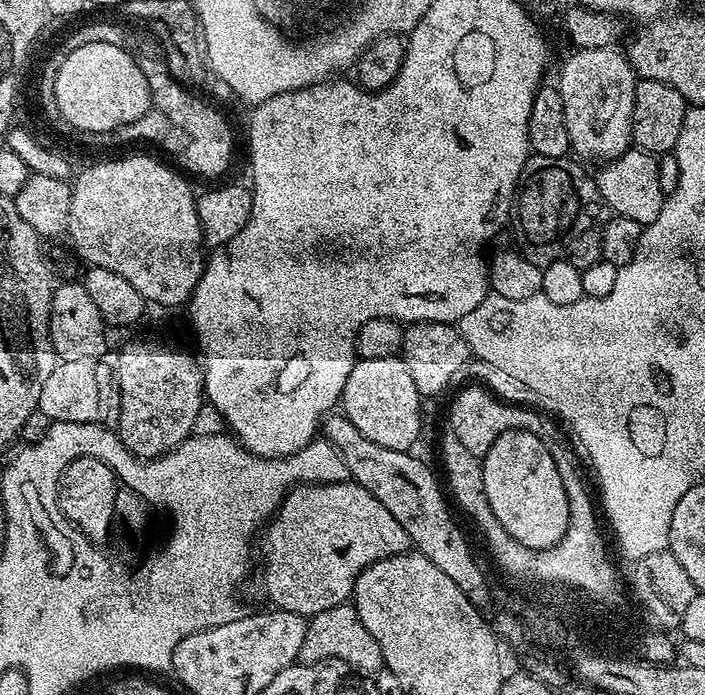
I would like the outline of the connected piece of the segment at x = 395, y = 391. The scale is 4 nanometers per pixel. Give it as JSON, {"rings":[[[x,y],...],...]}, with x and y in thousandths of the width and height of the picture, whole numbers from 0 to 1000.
{"rings":[[[566,511],[553,515],[506,517],[496,532],[496,544],[491,544],[491,555],[482,568],[481,586],[485,597],[496,601],[502,613],[508,613],[508,624],[519,624],[525,636],[543,645],[577,650],[583,637],[596,627],[596,577],[599,571],[593,555],[587,555],[587,544],[582,544],[582,532],[576,532],[576,521]]]}

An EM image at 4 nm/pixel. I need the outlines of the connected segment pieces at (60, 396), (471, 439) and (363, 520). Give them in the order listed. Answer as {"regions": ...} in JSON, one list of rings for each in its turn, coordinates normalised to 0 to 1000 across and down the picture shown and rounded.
{"regions":[[[[140,514],[84,519],[60,555],[52,588],[65,596],[71,606],[166,612],[170,603],[172,567],[163,531],[157,522],[149,521],[149,517]]],[[[664,555],[643,573],[635,587],[635,612],[633,613],[650,630],[650,636],[661,643],[661,647],[679,658],[685,658],[699,640],[701,632],[706,630],[706,624],[718,619],[740,617],[757,624],[780,649],[780,656],[791,672],[791,682],[797,686],[797,699],[803,699],[803,711],[811,717],[817,714],[817,702],[828,696],[824,658],[820,650],[814,652],[816,643],[801,617],[784,600],[780,601],[740,584],[726,584],[702,576],[689,560],[681,555]]],[[[498,689],[478,696],[426,694],[403,715],[390,742],[380,750],[367,773],[366,794],[367,799],[369,794],[374,799],[369,840],[387,876],[441,889],[457,878],[495,868],[505,849],[505,833],[513,826],[513,820],[519,820],[530,809],[577,794],[580,788],[579,768],[569,753],[513,698]]]]}

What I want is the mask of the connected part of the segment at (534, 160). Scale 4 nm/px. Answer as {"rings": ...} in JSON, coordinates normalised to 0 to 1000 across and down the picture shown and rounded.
{"rings":[[[759,222],[750,223],[749,232],[745,233],[732,263],[732,278],[726,282],[723,328],[732,332],[730,350],[752,377],[770,383],[796,373],[814,348],[814,342],[820,342],[820,337],[845,328],[864,309],[865,301],[858,294],[844,258],[837,247],[834,253],[827,240],[833,242],[811,227],[774,227]]]}

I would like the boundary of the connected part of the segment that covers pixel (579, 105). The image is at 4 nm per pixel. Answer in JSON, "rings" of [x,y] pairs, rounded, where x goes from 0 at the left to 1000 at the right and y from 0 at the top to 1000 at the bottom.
{"rings":[[[820,69],[794,98],[791,125],[803,164],[806,212],[824,232],[874,230],[898,212],[896,165],[905,114],[884,73],[867,69]]]}

